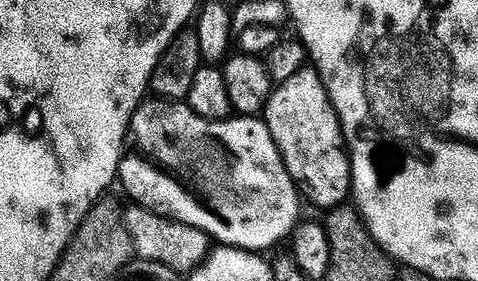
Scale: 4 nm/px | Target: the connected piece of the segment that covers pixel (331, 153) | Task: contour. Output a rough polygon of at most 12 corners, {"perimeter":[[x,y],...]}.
{"perimeter":[[316,69],[280,83],[263,121],[284,173],[321,212],[353,184]]}

